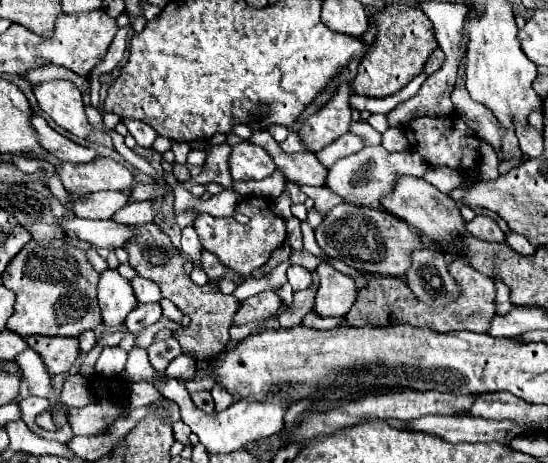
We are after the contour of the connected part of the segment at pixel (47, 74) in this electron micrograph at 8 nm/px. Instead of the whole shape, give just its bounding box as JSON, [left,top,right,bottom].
[26,64,88,92]

